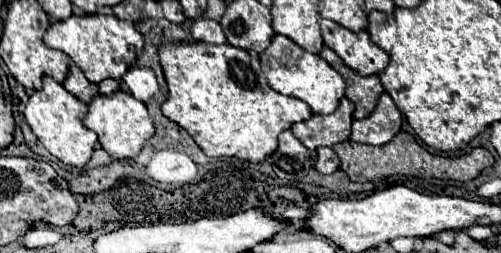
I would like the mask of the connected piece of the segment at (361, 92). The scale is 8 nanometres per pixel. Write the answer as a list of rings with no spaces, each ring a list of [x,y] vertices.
[[[328,46],[322,48],[320,56],[346,80],[346,98],[356,106],[354,118],[356,120],[368,118],[378,102],[378,96],[384,92],[378,76],[358,76]]]

